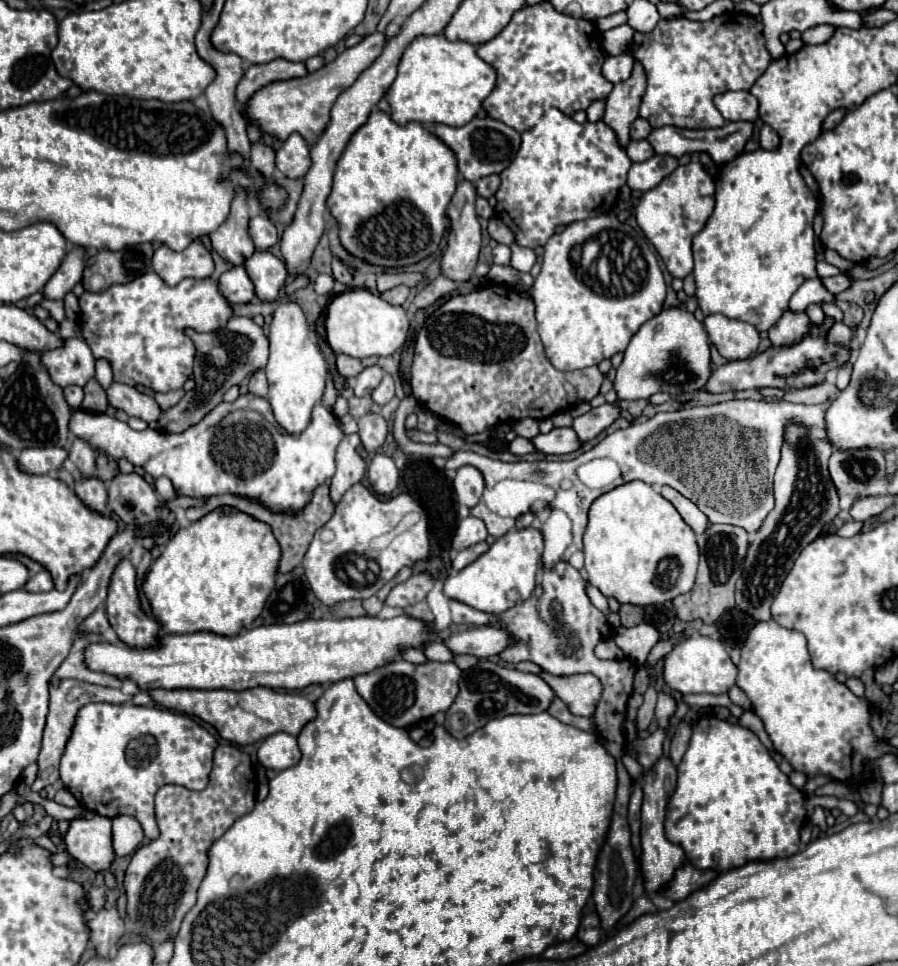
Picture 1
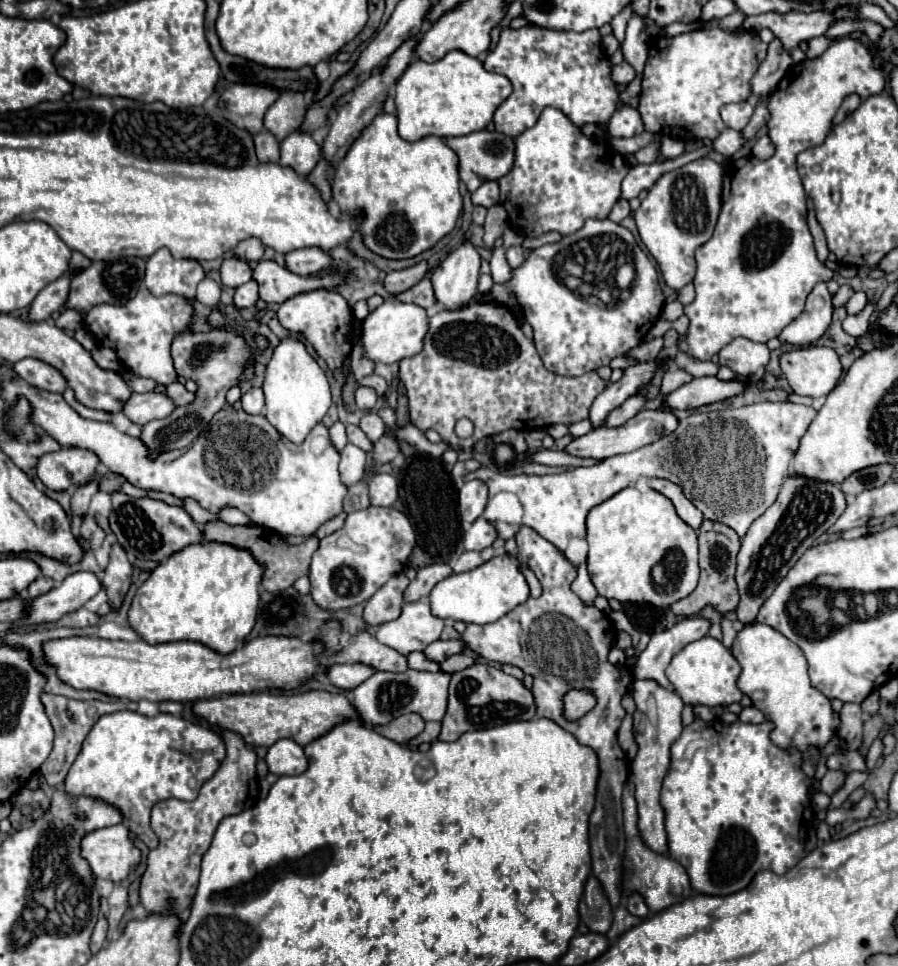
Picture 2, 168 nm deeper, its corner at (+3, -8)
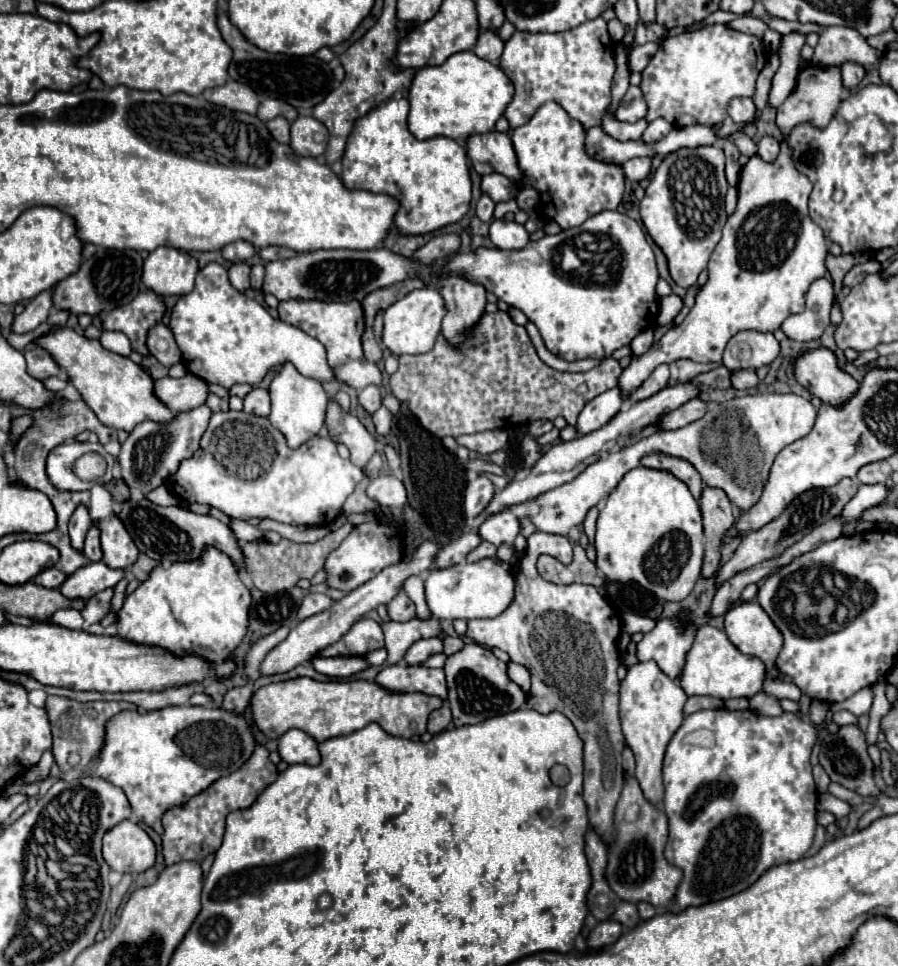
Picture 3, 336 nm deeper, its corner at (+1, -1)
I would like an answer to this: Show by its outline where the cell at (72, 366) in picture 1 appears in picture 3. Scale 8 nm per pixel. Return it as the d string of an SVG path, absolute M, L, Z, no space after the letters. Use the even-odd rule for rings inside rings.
M28 347L28 351L24 351L26 357L26 365L28 365L28 373L38 379L44 381L48 377L60 375L60 367L58 363L42 349L42 347Z

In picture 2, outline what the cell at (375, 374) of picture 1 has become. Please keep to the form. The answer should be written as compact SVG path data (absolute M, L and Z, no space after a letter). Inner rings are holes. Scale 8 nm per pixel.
M360 386L356 390L356 406L360 410L372 410L376 406L376 402L378 402L378 396L374 394L374 390L370 390L366 386Z

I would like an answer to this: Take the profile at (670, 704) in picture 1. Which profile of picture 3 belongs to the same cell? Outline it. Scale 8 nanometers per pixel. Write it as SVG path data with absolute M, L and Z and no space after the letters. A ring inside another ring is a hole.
M638 663L628 669L626 679L620 685L620 721L626 743L630 745L636 757L636 779L644 791L644 797L658 805L664 799L664 785L662 785L662 759L668 741L676 733L676 729L684 721L684 703L688 695L682 687L668 679L656 663Z

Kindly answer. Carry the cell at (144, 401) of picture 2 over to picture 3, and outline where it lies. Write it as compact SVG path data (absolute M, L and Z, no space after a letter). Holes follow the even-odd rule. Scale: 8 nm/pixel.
M186 375L182 379L162 377L154 381L154 395L172 413L180 413L202 405L206 401L208 389L206 383L194 375Z

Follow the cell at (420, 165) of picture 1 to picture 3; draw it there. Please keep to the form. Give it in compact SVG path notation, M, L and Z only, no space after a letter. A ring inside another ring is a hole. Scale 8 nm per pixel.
M392 97L356 121L342 157L342 183L346 189L364 189L394 197L400 207L394 227L400 235L424 235L460 221L472 199L466 151L450 137L418 141L406 127L408 101Z

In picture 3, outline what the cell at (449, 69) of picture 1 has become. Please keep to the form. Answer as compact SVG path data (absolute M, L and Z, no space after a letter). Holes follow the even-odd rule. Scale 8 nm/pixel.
M460 51L450 55L442 65L426 65L414 73L408 89L408 129L416 139L444 135L456 141L466 141L470 135L492 131L512 95L512 81L500 67L480 59L474 51Z

